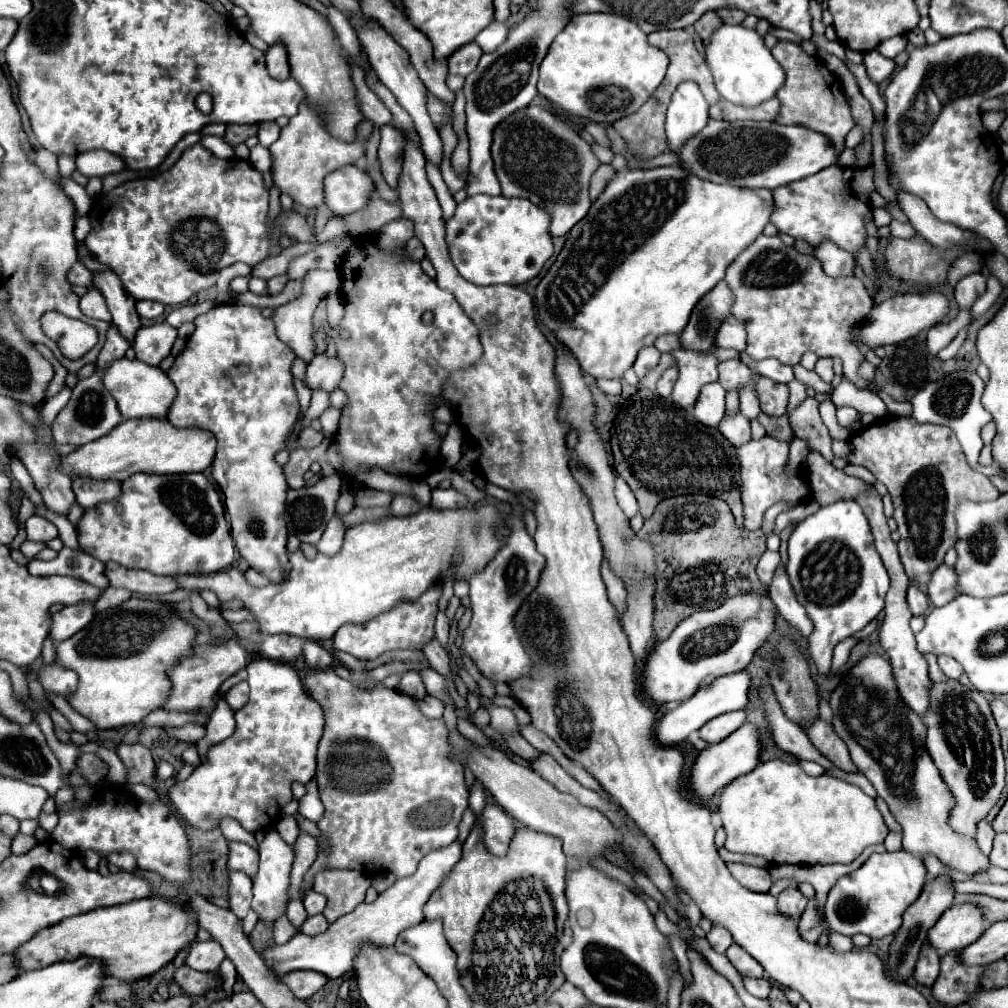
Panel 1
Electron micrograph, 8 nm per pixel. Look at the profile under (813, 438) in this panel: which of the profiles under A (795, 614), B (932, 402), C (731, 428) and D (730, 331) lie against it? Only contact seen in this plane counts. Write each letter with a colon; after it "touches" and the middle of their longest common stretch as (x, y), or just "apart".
A: apart
B: apart
C: apart
D: apart

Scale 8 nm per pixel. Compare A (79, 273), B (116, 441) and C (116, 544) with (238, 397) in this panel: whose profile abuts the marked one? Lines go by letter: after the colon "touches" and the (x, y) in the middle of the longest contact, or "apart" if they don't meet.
A: apart
B: touches (203, 429)
C: touches (230, 529)

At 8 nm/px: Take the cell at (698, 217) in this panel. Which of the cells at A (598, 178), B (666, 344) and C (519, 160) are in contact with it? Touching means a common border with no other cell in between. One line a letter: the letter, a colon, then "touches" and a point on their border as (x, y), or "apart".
A: touches (605, 186)
B: touches (664, 335)
C: touches (581, 218)

